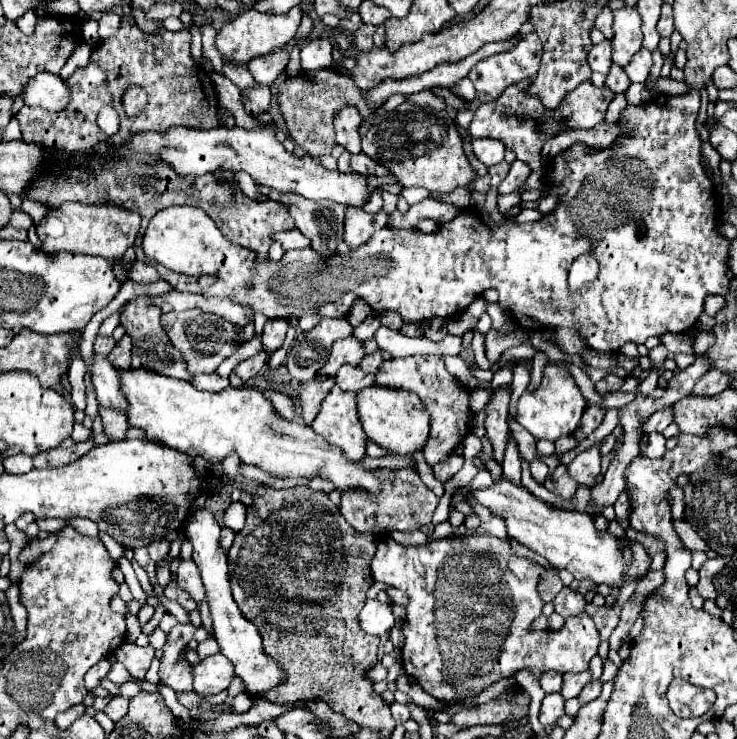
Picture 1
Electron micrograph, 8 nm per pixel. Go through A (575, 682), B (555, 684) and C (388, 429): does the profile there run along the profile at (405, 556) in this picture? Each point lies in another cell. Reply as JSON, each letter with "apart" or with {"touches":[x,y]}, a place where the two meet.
{"A":{"touches":[575,672]},"B":{"touches":[549,671]},"C":"apart"}

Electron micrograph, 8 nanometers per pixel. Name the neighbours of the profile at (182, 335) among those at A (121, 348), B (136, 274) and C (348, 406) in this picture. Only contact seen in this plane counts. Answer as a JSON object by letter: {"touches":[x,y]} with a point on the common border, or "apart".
{"A":"apart","B":"apart","C":"apart"}

